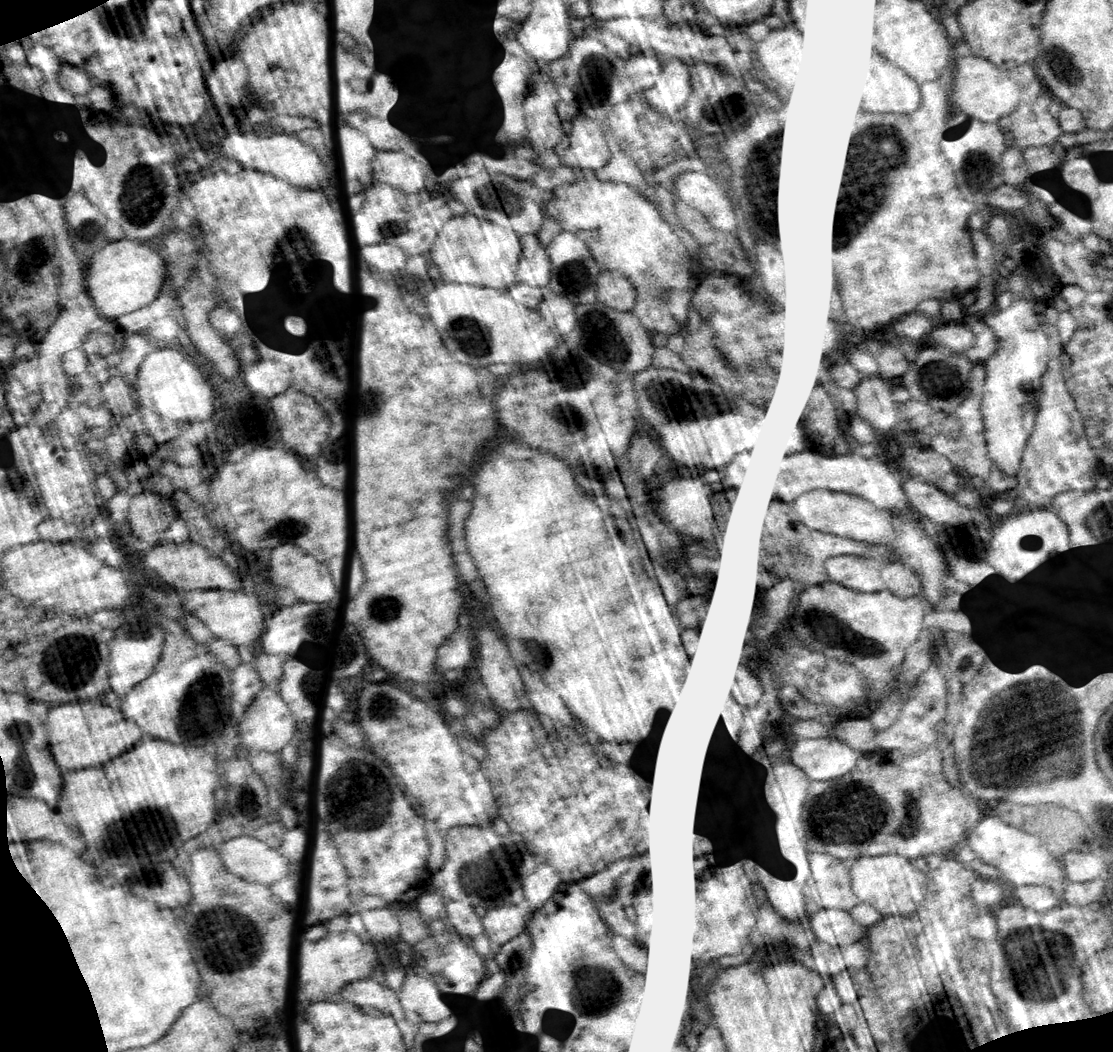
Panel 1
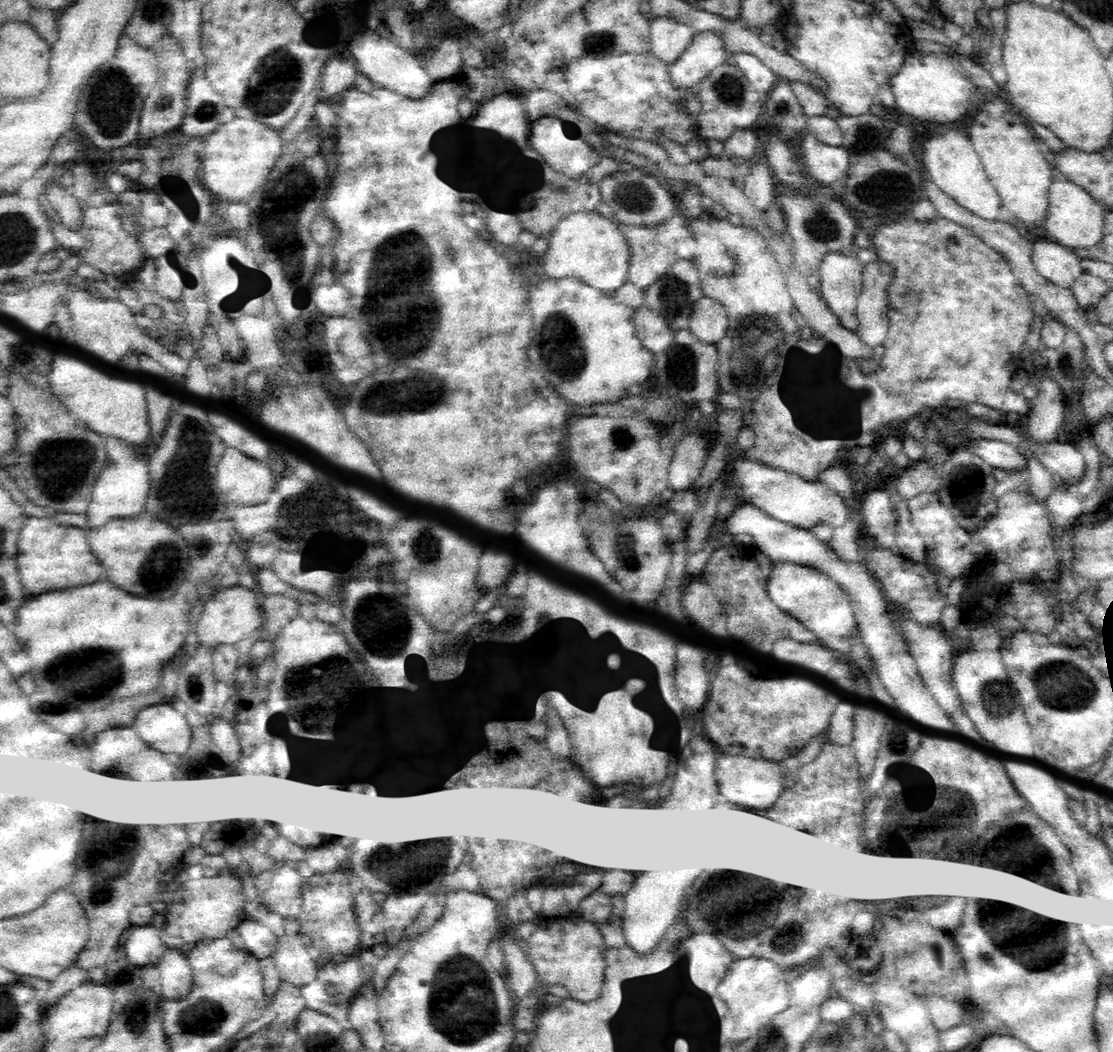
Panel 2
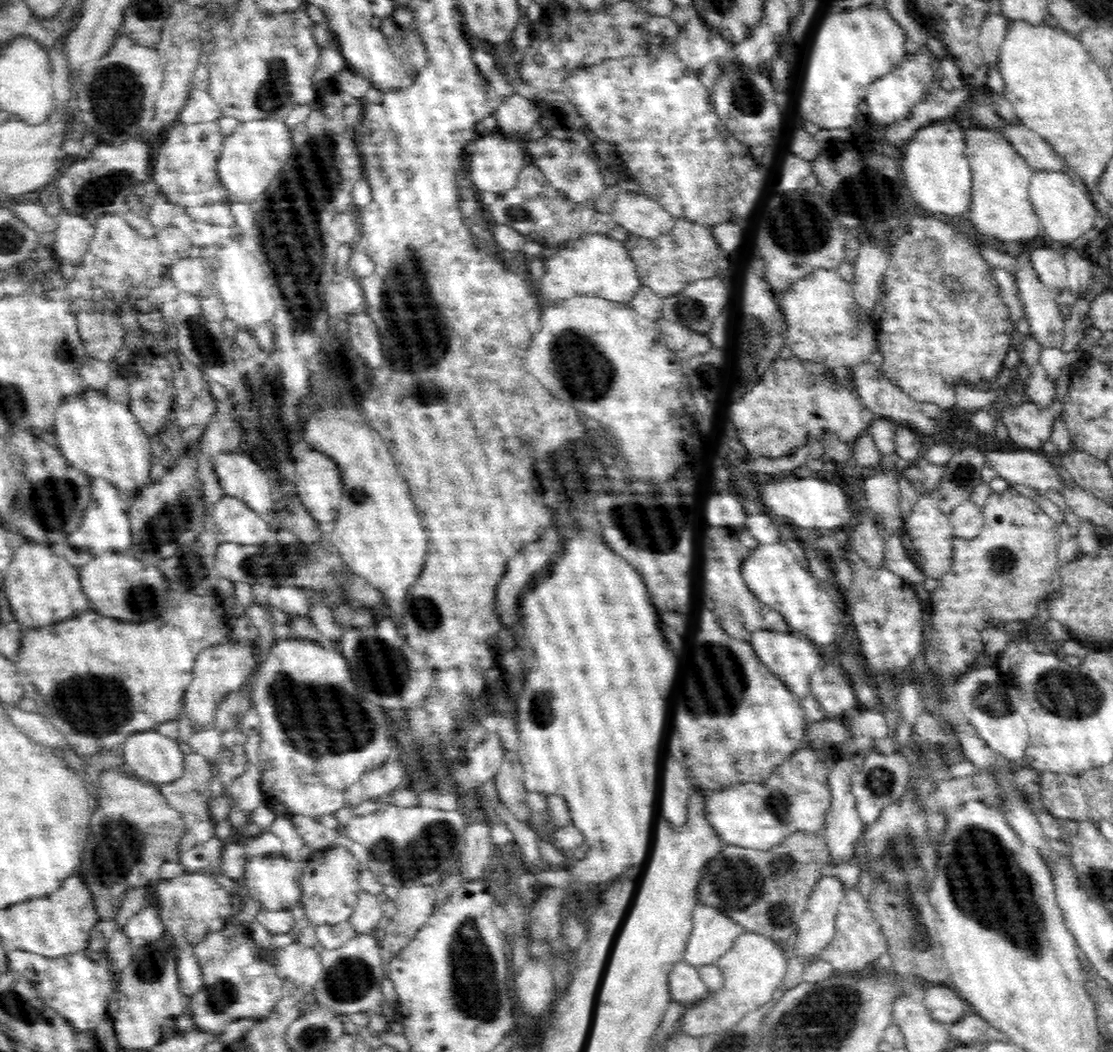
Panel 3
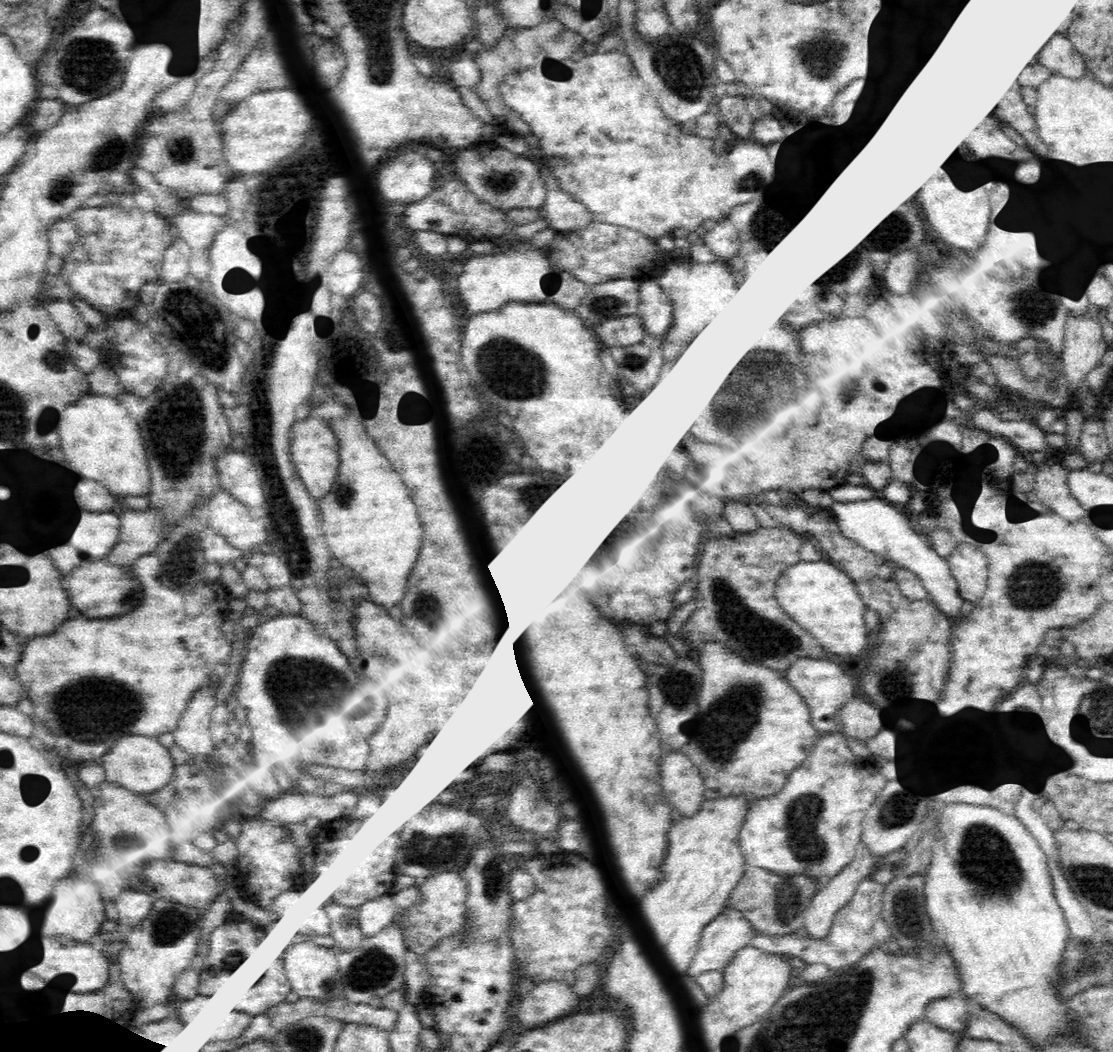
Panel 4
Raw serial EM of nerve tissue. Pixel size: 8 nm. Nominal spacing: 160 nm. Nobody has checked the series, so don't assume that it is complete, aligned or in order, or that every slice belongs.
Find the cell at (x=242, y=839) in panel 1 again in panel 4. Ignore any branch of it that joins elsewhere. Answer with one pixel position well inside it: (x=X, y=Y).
(x=139, y=762)

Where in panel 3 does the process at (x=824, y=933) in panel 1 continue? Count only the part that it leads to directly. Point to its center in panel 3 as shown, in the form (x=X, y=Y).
(x=685, y=987)

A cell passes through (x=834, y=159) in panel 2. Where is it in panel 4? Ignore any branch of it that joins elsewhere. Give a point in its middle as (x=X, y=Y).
(x=611, y=147)

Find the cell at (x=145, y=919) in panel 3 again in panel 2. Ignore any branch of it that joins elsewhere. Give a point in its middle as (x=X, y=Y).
(x=143, y=944)

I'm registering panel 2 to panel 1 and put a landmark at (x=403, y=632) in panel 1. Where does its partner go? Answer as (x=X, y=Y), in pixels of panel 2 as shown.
(x=431, y=554)

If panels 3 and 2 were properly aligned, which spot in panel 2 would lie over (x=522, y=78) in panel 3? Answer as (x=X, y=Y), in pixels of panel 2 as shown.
(x=512, y=61)

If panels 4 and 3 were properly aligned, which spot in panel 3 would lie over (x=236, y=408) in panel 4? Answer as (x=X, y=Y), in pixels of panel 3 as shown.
(x=248, y=421)

